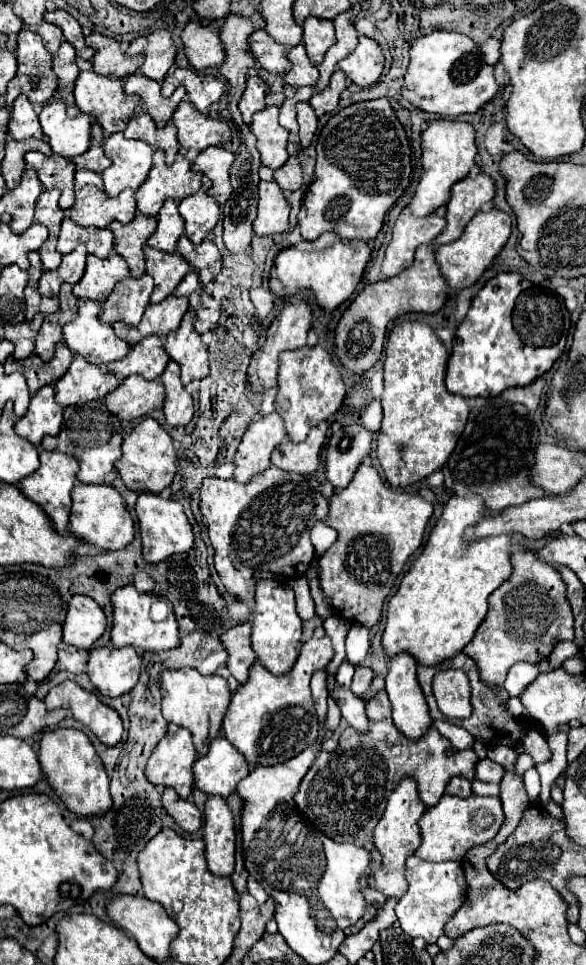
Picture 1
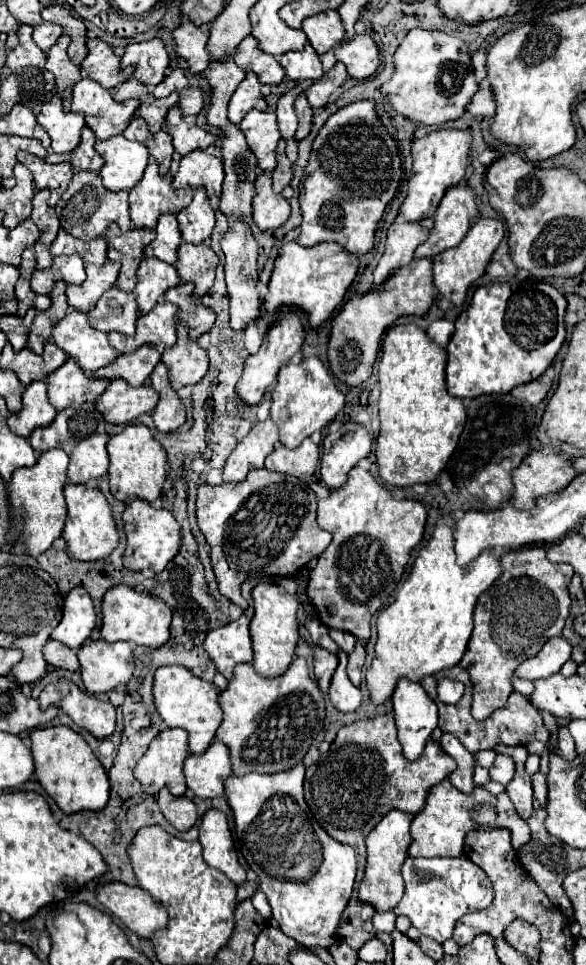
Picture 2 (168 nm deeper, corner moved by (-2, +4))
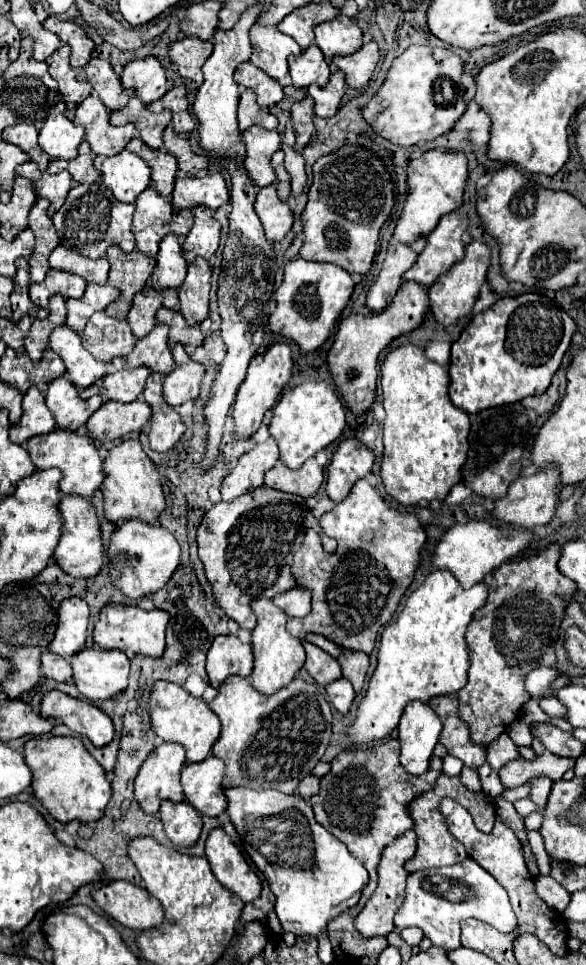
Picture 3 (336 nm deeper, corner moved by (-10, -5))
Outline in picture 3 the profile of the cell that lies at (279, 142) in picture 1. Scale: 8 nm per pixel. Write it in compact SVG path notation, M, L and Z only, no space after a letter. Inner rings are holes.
M251 126L243 132L247 156L245 170L251 174L255 186L263 188L275 182L275 170L271 168L271 156L281 148L281 136L277 130L267 130L263 126Z

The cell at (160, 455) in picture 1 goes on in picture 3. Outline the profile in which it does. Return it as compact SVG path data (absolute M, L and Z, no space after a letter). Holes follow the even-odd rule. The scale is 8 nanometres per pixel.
M125 440L109 450L109 456L103 462L107 478L103 480L101 492L105 500L105 516L119 524L123 520L139 518L153 524L161 510L165 508L165 494L161 488L161 474L157 464L145 454L139 440Z

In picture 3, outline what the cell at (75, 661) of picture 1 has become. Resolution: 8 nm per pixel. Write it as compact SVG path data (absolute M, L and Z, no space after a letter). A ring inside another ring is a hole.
M43 652L41 656L41 670L47 678L53 678L57 682L71 682L73 680L73 668L71 662L61 658L59 654L53 652Z

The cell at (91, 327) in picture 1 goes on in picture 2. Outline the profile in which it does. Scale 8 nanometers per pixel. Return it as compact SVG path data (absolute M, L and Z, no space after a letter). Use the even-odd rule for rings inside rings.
M69 311L59 323L55 323L51 337L53 343L73 357L85 373L93 373L109 365L119 355L107 343L107 335L95 331L87 323L87 315L81 311Z

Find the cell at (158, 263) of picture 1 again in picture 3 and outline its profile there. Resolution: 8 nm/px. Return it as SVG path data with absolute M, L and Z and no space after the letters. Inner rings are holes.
M145 286L139 294L135 294L131 312L127 314L127 320L131 324L131 330L135 332L135 338L147 336L155 326L155 312L161 308L163 298L167 294L177 294L175 288L165 288L165 290L155 290L153 286Z

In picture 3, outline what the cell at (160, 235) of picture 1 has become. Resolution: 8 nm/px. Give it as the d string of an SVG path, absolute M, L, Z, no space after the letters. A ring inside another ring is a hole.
M167 234L157 252L157 266L151 274L153 288L179 288L185 280L187 262L181 254L179 236Z

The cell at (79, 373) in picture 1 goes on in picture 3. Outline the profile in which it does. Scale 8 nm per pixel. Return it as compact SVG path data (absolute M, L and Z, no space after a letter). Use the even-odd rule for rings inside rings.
M65 376L49 384L45 400L57 426L67 428L67 430L83 428L89 416L103 404L99 396L91 396L83 400L79 396L79 388L75 388L75 384L71 384L71 380L67 380Z

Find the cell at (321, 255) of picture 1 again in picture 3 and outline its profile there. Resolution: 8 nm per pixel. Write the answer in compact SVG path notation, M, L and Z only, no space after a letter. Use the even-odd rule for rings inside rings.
M301 256L293 258L285 264L283 282L275 292L277 308L269 316L271 332L293 338L299 344L301 352L317 350L335 328L343 308L353 294L353 288L353 276L345 268L329 262L307 262Z

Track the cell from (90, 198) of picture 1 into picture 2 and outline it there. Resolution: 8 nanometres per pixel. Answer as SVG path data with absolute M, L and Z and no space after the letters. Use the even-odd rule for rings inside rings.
M79 171L73 175L71 183L67 185L67 191L61 195L61 201L57 201L57 205L55 205L55 213L61 221L61 229L81 241L93 241L93 239L101 237L103 231L111 223L117 223L121 231L131 229L127 191L119 191L119 193L107 191L101 183L101 177L97 173L89 173L89 171Z

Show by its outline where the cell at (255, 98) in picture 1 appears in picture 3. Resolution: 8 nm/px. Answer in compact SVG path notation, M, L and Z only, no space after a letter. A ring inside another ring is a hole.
M251 88L241 92L237 118L239 118L239 132L245 132L253 124L261 124L263 128L269 128L269 130L277 128L277 116L273 116L269 110L257 104L255 92L251 92Z

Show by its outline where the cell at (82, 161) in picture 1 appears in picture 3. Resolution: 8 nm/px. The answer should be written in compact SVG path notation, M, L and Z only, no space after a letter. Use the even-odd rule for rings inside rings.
M83 142L79 146L79 156L75 160L67 162L67 170L73 176L73 180L77 180L81 184L91 184L91 182L101 180L101 172L93 166L93 158L95 158L95 154L91 152L89 144Z

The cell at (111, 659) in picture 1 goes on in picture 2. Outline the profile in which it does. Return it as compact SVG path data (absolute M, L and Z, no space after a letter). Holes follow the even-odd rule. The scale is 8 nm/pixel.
M85 641L83 647L77 649L77 659L83 685L89 693L105 693L123 687L135 669L133 651L125 641Z

